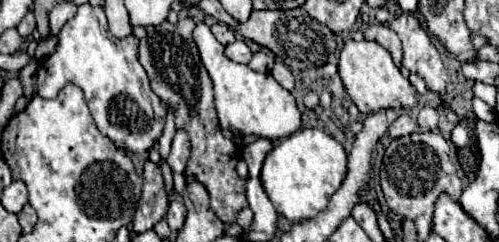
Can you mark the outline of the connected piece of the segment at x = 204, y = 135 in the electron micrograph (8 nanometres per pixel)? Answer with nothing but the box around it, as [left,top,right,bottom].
[139,16,249,224]

